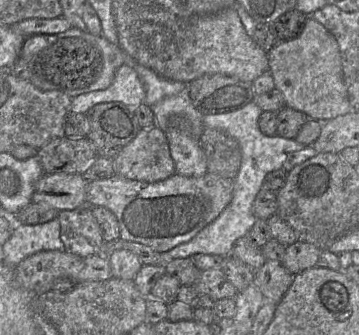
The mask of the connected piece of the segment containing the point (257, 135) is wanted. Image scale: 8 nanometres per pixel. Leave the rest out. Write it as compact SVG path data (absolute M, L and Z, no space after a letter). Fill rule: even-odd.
M251 101L241 109L232 112L202 116L205 128L222 130L236 139L239 144L241 164L234 180L232 198L220 215L190 241L178 245L170 251L160 253L160 265L165 266L176 258L192 258L197 254L229 256L236 241L243 236L249 235L257 220L253 213L253 203L258 192L263 187L265 177L269 173L283 168L289 154L300 151L305 147L295 139L263 134L258 126L258 120L262 112L263 110L256 103Z

